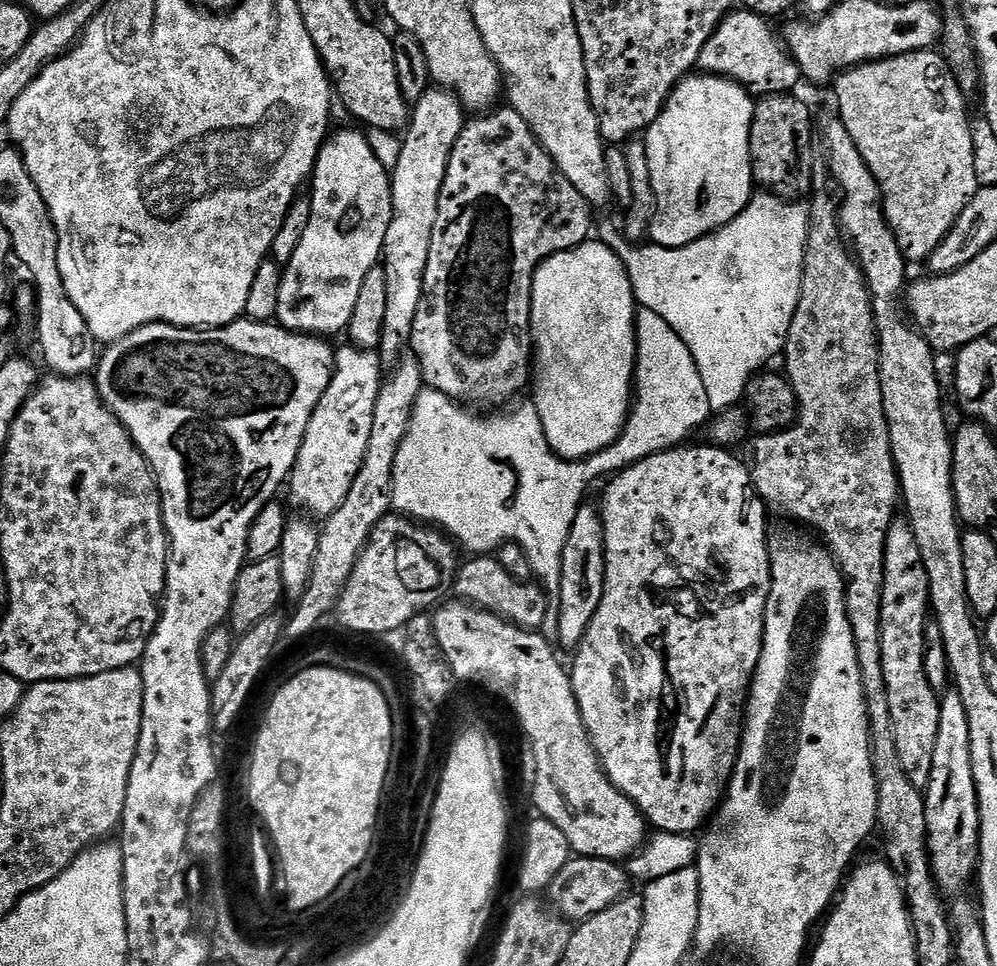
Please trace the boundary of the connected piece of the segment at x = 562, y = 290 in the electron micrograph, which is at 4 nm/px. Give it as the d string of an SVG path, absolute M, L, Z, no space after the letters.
M598 239L546 258L534 274L532 287L532 370L530 393L546 430L546 442L561 460L582 460L610 446L624 429L632 408L636 378L638 305L626 266L614 250Z

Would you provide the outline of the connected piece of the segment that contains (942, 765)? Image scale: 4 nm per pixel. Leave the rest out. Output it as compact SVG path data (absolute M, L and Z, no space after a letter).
M948 690L940 696L940 709L938 710L938 743L934 745L934 770L930 770L930 782L924 797L924 813L926 814L925 829L928 831L928 859L932 862L932 876L936 879L936 886L941 893L956 892L968 879L973 879L978 868L978 857L980 855L980 811L976 801L976 787L974 786L974 770L972 769L972 759L970 758L970 722L966 718L966 705L962 702L962 694L955 690Z

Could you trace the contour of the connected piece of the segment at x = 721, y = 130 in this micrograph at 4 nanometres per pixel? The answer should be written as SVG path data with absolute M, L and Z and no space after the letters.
M689 74L676 85L675 90L668 96L664 109L658 114L656 121L649 126L646 135L643 137L643 142L646 146L646 158L650 162L650 182L654 186L656 206L657 209L662 210L662 216L664 212L664 228L668 231L667 247L681 248L698 238L709 236L711 232L718 231L719 228L726 226L734 218L738 218L738 214L742 214L745 206L752 201L754 181L752 179L752 155L750 154L750 126L752 125L753 107L753 97L741 84L735 84L733 80L726 80L723 76Z

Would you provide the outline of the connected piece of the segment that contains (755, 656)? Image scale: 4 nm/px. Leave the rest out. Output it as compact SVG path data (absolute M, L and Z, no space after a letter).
M681 446L654 454L625 468L623 472L617 472L603 485L604 501L599 501L598 507L604 523L604 593L598 614L594 614L582 642L574 650L573 656L576 657L572 664L570 660L574 698L578 698L582 722L596 755L600 757L604 773L619 792L626 794L626 798L640 807L640 813L651 827L653 824L653 829L674 834L696 834L709 823L727 793L732 773L736 771L736 757L740 755L740 742L744 735L748 693L762 654L764 615L772 589L770 535L768 520L764 517L766 505L752 484L747 463L732 456L736 454L729 449L719 446L688 447Z

